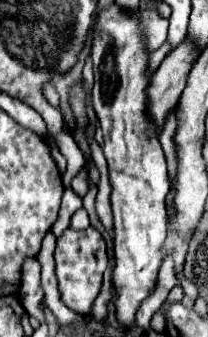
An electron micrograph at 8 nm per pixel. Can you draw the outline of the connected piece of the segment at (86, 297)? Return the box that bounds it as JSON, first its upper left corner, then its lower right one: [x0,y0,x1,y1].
[52,189,108,315]

